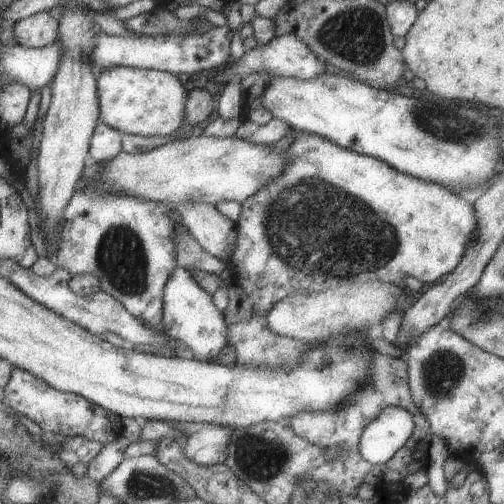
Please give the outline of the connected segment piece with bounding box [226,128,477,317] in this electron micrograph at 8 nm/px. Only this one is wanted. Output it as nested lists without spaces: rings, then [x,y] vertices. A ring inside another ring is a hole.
[[[290,128],[286,136],[290,136],[293,141],[289,145],[289,150],[285,151],[285,170],[282,169],[282,172],[271,183],[259,187],[258,192],[243,200],[243,209],[238,222],[236,222],[237,246],[231,254],[229,262],[226,262],[234,276],[234,283],[239,286],[239,293],[247,294],[254,313],[266,317],[277,302],[291,294],[297,292],[321,293],[329,288],[350,285],[351,283],[384,281],[397,284],[405,276],[414,276],[420,282],[432,285],[443,280],[444,276],[454,271],[459,265],[468,241],[471,241],[477,220],[473,205],[461,198],[456,192],[452,192],[450,188],[440,183],[422,180],[417,176],[397,171],[379,158],[344,148],[338,143],[314,133],[305,133]]]

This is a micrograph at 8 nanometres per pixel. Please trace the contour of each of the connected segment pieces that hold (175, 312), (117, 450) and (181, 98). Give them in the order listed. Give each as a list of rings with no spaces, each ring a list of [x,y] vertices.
[[[176,267],[168,277],[164,287],[163,296],[163,325],[165,333],[170,339],[180,340],[188,345],[193,352],[193,356],[197,361],[212,361],[223,353],[224,349],[228,349],[227,328],[224,321],[224,312],[221,312],[214,302],[212,295],[198,284],[194,278],[192,271],[187,271],[184,267]]]
[[[120,436],[105,444],[87,464],[87,475],[100,484],[120,464],[129,443],[126,437]]]
[[[127,66],[105,68],[97,77],[100,94],[100,121],[124,134],[137,137],[166,136],[184,123],[188,91],[177,75],[158,69]]]

